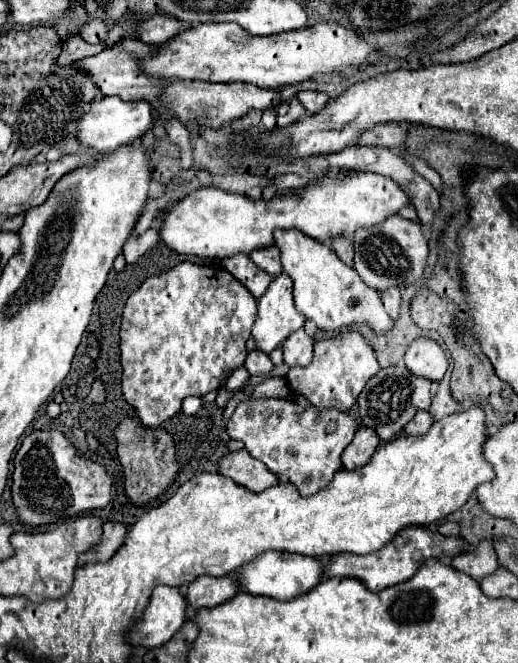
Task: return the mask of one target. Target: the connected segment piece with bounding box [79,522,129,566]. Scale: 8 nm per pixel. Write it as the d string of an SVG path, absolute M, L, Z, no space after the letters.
M105 522L103 524L103 540L99 546L95 546L93 550L85 552L79 556L79 566L83 564L93 564L93 562L107 562L123 544L127 538L129 526L121 524L121 522Z

